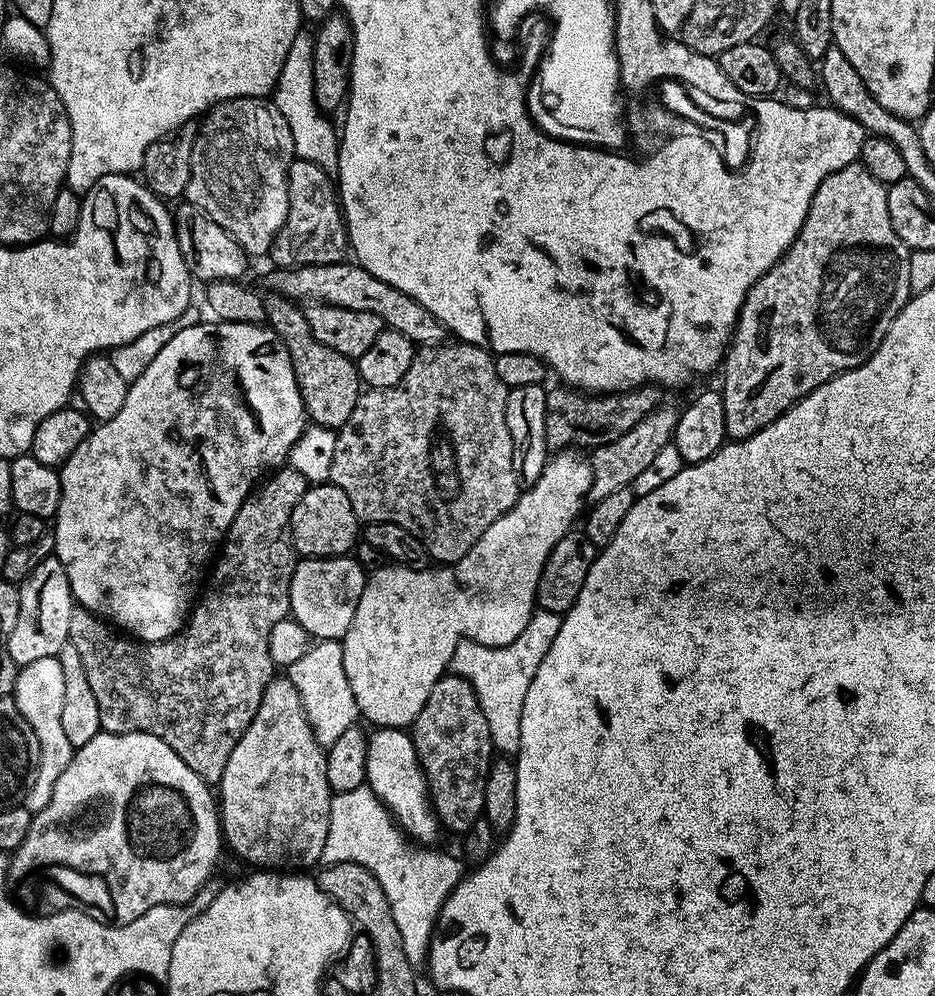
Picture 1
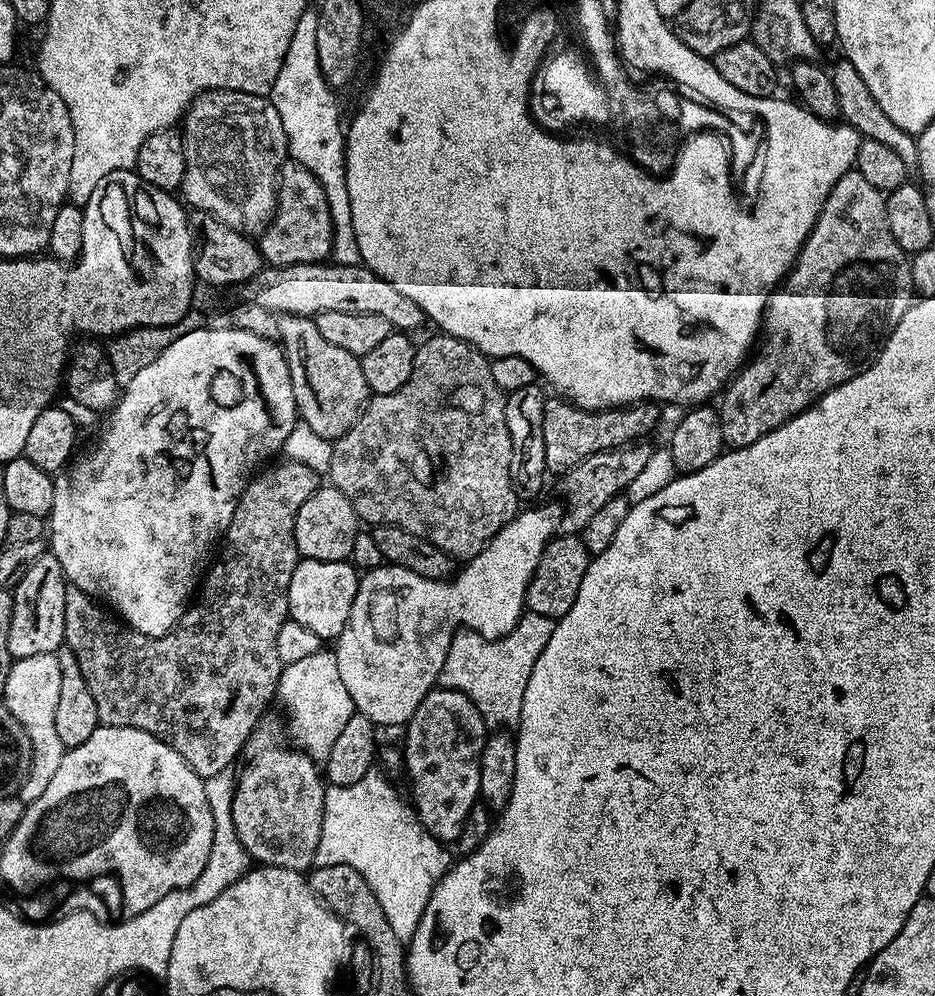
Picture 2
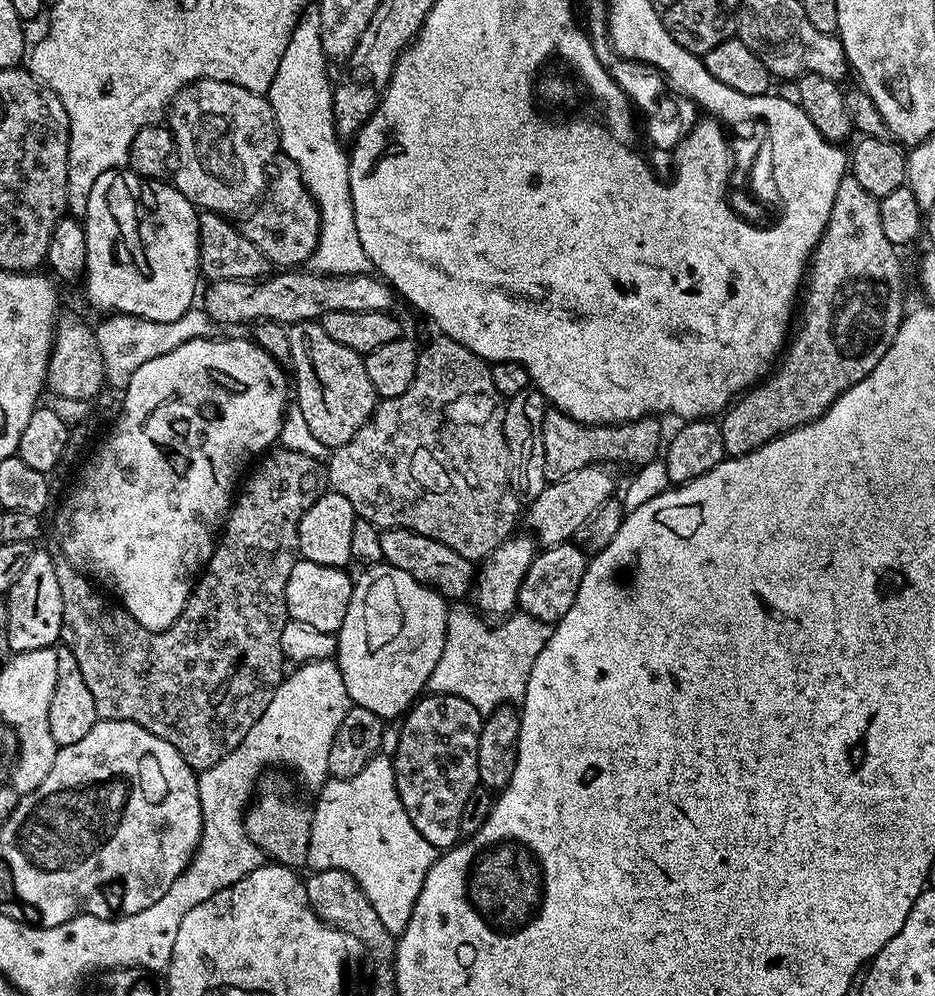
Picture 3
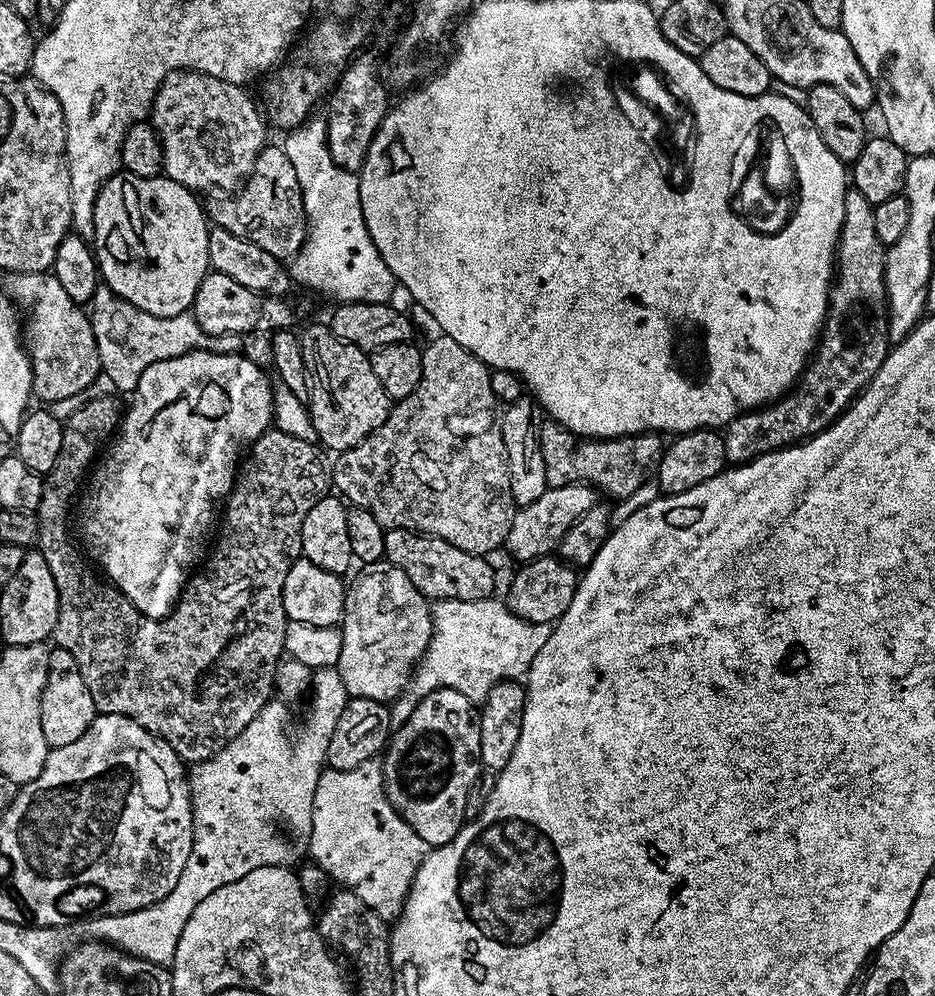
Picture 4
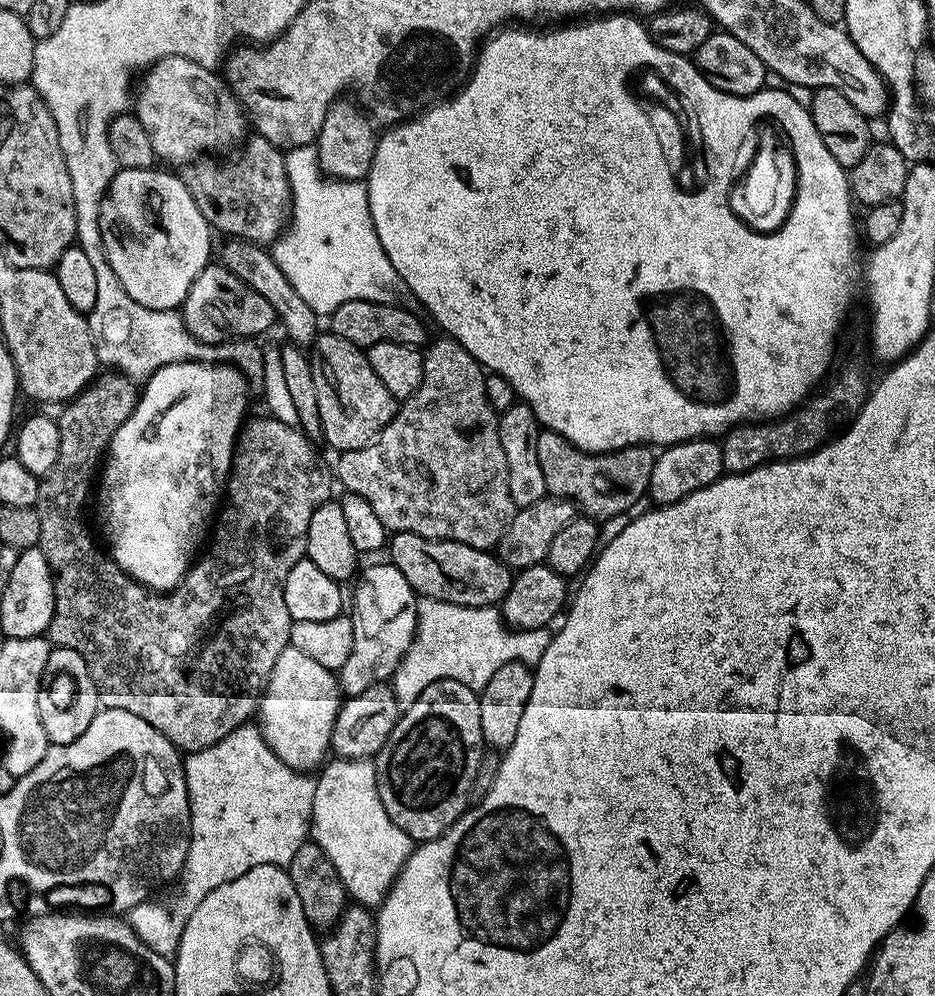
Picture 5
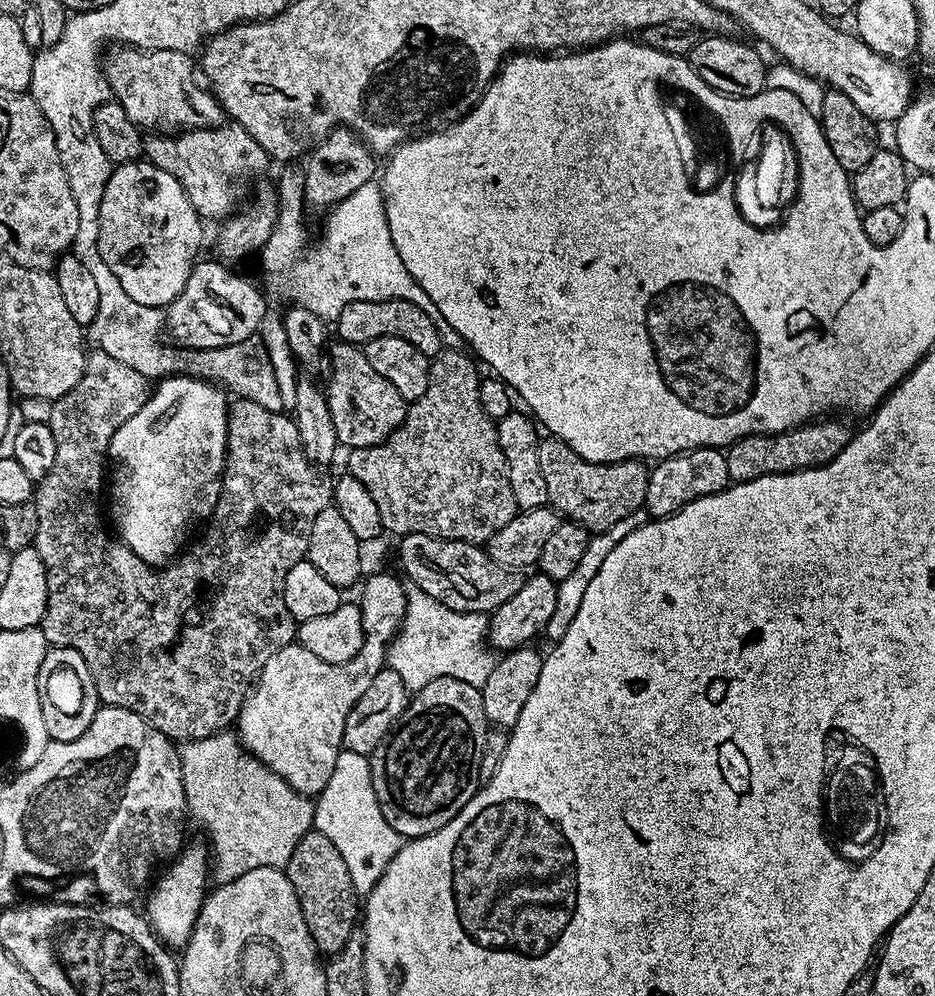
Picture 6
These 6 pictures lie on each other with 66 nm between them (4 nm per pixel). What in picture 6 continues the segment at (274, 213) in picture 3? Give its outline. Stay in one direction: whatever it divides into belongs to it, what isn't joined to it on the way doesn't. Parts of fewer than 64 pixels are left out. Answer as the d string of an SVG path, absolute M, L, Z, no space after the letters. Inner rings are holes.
M224 122L214 128L190 128L172 134L152 134L144 141L144 156L148 163L157 170L170 174L184 188L184 193L190 198L190 206L200 215L201 221L223 221L237 211L240 199L248 190L248 183L255 176L260 176L270 165L270 157L242 125L235 122Z

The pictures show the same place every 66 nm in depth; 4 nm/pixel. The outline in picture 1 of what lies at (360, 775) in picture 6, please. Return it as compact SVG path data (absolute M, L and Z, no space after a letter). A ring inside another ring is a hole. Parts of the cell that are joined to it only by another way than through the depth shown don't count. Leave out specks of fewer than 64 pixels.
M365 786L333 795L330 831L326 833L326 846L322 846L320 864L354 862L366 866L366 870L378 878L378 886L382 886L386 902L390 902L390 914L394 914L398 934L402 934L402 950L406 950L406 958L410 958L413 966L427 961L428 947L442 906L466 875L465 865L459 859L456 861L450 853L434 849L410 842L372 788Z

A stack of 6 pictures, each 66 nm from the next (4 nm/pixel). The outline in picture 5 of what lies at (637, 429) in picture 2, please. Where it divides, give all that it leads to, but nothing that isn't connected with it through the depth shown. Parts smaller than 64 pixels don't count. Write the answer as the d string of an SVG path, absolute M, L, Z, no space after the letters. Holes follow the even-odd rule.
M544 430L538 438L538 462L542 466L542 478L546 478L548 496L571 500L583 515L591 516L597 522L612 519L615 515L629 510L638 499L647 497L650 474L654 474L656 458L657 453L643 444L622 448L619 452L584 452L557 432Z

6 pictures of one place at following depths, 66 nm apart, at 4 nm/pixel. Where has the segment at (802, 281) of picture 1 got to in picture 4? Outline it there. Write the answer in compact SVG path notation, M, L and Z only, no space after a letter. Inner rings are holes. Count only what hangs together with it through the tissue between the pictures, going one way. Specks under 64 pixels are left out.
M855 190L844 193L844 225L840 231L840 243L836 245L836 265L832 291L828 293L828 314L824 318L824 327L812 353L808 367L800 373L798 383L792 391L779 400L741 416L725 424L722 429L728 464L739 466L749 464L768 452L777 452L779 448L791 448L827 430L848 405L864 391L872 381L874 374L882 366L890 351L888 338L888 291L884 285L884 258L886 245L874 234L873 205Z

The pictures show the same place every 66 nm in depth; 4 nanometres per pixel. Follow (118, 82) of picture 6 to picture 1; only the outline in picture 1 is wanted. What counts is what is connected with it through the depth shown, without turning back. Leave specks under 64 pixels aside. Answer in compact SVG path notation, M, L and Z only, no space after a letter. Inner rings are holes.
M259 96L223 100L208 109L203 120L200 133L192 140L187 203L214 218L214 222L218 222L218 226L222 226L226 234L233 236L249 257L267 257L288 213L288 167L296 156L290 126L286 126L286 118L282 118L275 104Z

